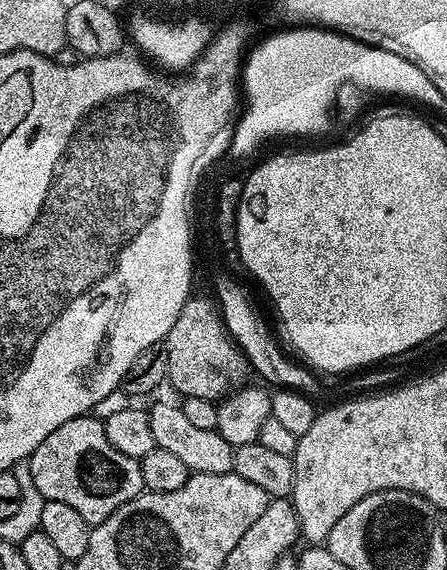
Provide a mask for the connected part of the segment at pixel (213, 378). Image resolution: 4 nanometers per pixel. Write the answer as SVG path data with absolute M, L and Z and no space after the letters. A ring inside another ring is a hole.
M198 294L184 302L176 323L168 330L164 347L168 354L168 384L182 398L191 396L221 402L242 388L252 376L251 365L226 328L218 304Z

